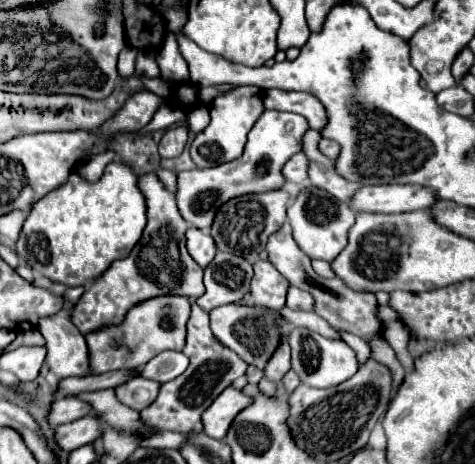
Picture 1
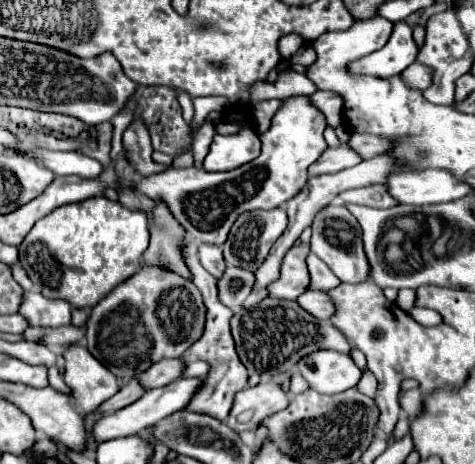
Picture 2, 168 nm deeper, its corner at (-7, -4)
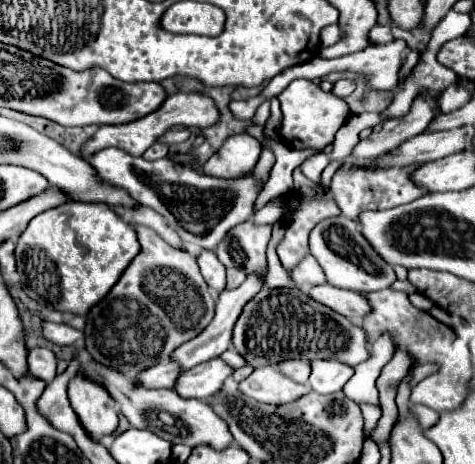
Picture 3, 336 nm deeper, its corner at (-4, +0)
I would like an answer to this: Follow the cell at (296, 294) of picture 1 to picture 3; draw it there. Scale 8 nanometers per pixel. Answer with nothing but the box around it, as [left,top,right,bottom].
[308,284,370,322]

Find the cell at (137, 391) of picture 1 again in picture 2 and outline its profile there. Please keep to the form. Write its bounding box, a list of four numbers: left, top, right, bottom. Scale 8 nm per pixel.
[63,346,121,414]

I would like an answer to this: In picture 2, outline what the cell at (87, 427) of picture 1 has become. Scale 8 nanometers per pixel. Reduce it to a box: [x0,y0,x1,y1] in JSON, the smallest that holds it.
[93,378,203,442]

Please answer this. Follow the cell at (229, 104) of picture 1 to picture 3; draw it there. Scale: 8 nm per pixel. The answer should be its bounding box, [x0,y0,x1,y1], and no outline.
[202,134,262,178]

